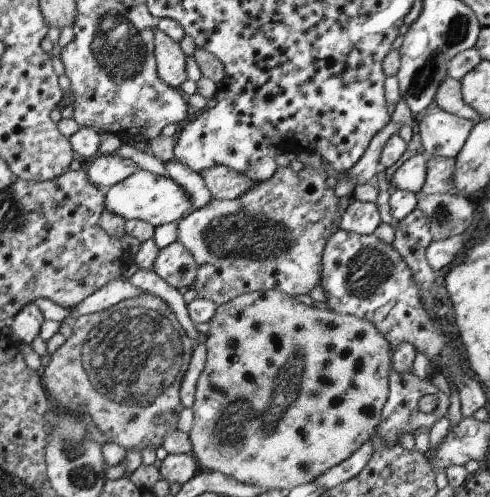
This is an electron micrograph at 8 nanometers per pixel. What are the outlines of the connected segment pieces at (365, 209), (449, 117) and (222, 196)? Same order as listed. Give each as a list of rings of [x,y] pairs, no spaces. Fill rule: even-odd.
[[[355,199],[345,210],[339,228],[348,232],[369,235],[375,232],[380,223],[376,203]]]
[[[433,105],[420,121],[418,130],[428,156],[455,158],[474,125],[473,120],[447,113]]]
[[[215,165],[199,173],[213,198],[218,200],[234,200],[256,184],[250,177],[224,165]]]

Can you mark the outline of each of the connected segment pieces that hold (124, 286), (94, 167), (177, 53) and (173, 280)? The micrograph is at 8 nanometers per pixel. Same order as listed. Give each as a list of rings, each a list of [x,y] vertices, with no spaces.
[[[120,276],[118,279],[111,280],[107,286],[99,288],[98,291],[87,296],[82,303],[73,308],[72,318],[69,317],[61,323],[72,323],[79,316],[109,309],[114,304],[122,302],[122,300],[142,294],[144,293],[139,288],[136,288],[128,279]]]
[[[96,155],[84,162],[84,168],[91,183],[103,191],[138,172],[134,162],[120,155]]]
[[[156,28],[155,43],[160,78],[169,87],[178,89],[184,81],[188,80],[182,45],[172,40],[172,37],[159,28]]]
[[[178,240],[160,249],[154,272],[174,288],[192,287],[199,266],[192,253]]]

